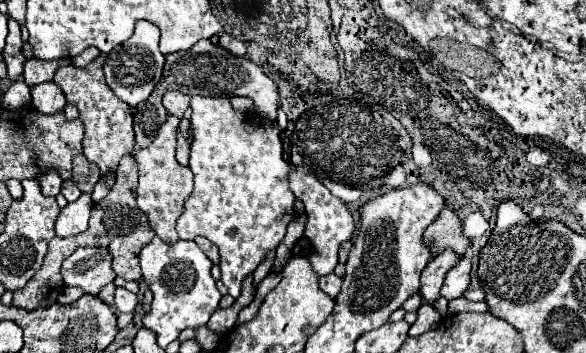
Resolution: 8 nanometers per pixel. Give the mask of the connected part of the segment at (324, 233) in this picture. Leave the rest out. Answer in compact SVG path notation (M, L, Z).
M290 164L290 190L294 192L296 198L302 200L304 210L308 214L306 226L304 226L304 238L310 242L310 252L308 252L308 262L312 264L312 270L318 276L326 276L332 274L334 266L338 264L338 248L342 242L352 240L354 230L356 230L356 222L352 212L348 210L348 206L336 198L318 178L314 178L312 174L304 172L302 164Z

